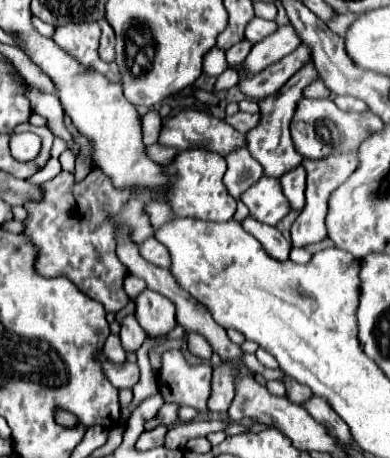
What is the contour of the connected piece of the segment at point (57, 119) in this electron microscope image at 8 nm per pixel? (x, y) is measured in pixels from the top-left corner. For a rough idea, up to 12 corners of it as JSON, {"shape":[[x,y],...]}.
{"shape":[[34,87],[24,89],[32,113],[46,119],[52,135],[60,137],[78,157],[80,147],[64,125],[58,97]]}

